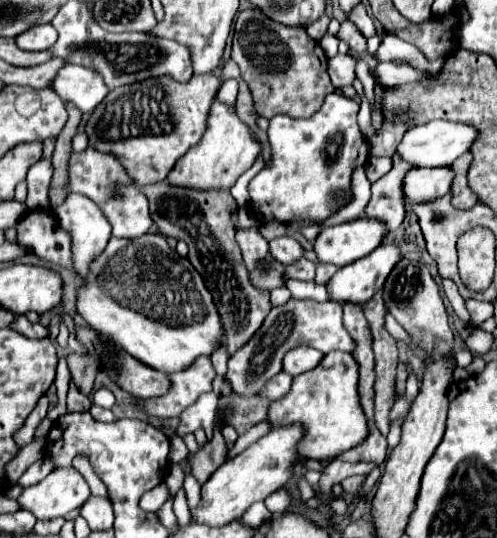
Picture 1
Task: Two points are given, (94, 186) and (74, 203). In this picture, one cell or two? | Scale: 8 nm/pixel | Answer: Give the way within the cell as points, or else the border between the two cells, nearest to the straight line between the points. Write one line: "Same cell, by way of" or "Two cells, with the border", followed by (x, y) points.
Two cells, with the border (69, 192), (79, 193), (87, 196), (89, 200), (93, 200), (99, 207), (99, 210), (103, 211), (105, 218), (109, 219), (112, 226), (112, 237)

